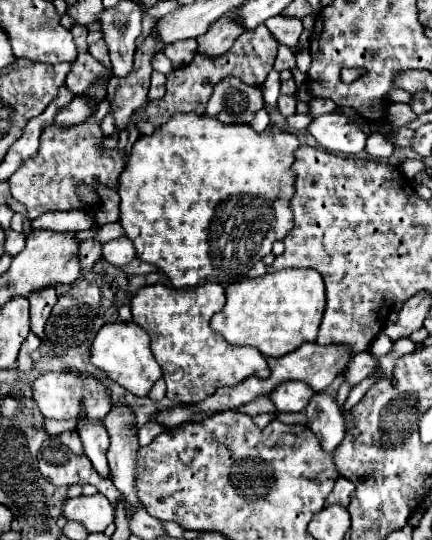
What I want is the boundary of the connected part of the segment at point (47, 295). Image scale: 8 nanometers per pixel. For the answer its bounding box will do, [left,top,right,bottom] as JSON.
[28,289,56,339]

